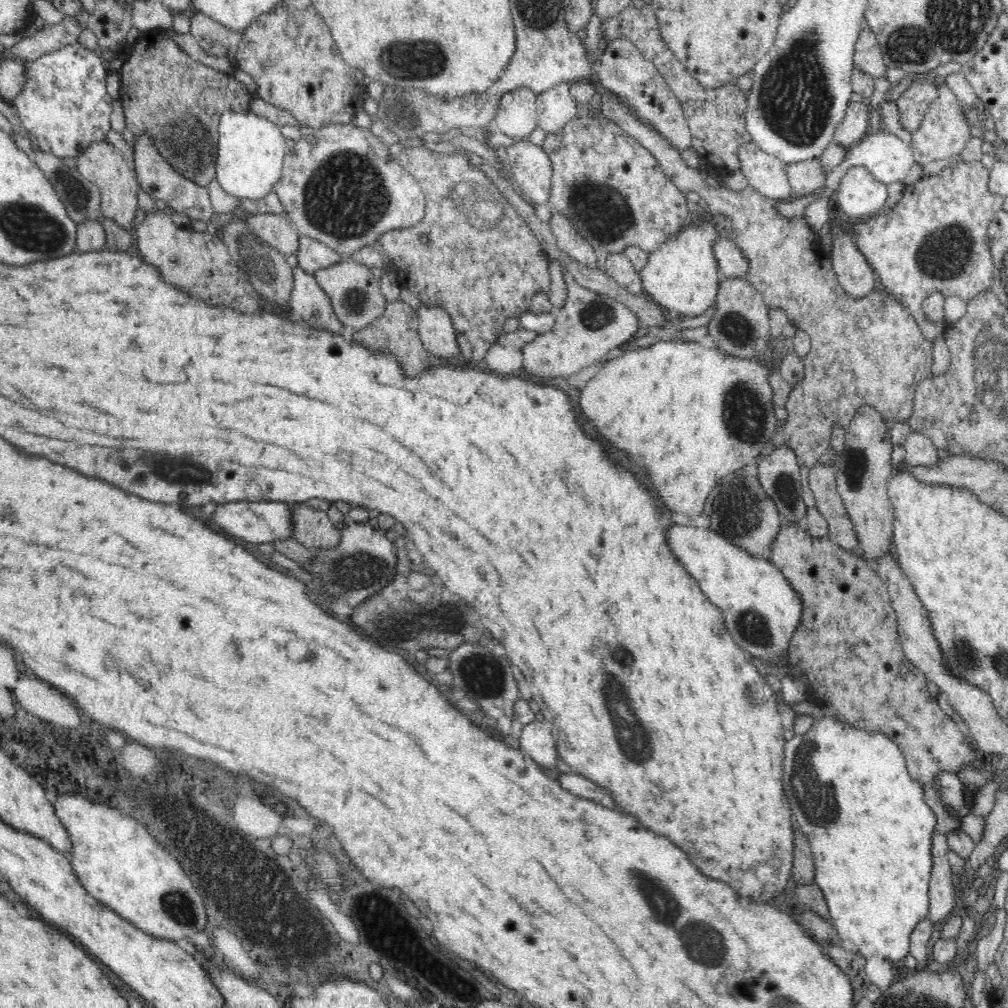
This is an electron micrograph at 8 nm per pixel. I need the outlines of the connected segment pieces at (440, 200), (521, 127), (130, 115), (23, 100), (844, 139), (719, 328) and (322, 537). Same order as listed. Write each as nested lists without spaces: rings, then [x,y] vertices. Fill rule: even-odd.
[[[410,146],[403,148],[399,156],[396,157],[398,163],[408,171],[421,186],[425,196],[424,218],[401,230],[391,230],[388,234],[392,246],[388,244],[388,254],[391,260],[391,272],[397,274],[400,282],[408,288],[424,305],[440,306],[446,309],[454,329],[456,329],[457,343],[461,347],[461,356],[465,364],[473,364],[482,361],[488,352],[488,346],[498,340],[498,336],[504,330],[506,318],[525,314],[524,310],[530,308],[530,300],[536,291],[548,291],[550,288],[550,273],[548,268],[549,258],[542,246],[536,239],[534,232],[528,224],[514,210],[514,206],[506,201],[506,198],[496,189],[496,185],[488,176],[480,170],[480,176],[474,172],[476,168],[472,166],[470,172],[466,168],[465,157],[458,151],[455,154],[437,154],[428,148],[421,146]],[[446,190],[454,190],[458,194],[458,202],[454,206],[452,198],[446,198]],[[414,234],[427,234],[430,244],[426,246],[412,246]],[[400,254],[398,262],[394,262],[394,256]],[[398,264],[402,264],[402,274]]]
[[[529,88],[506,92],[498,102],[492,123],[513,141],[528,139],[537,126],[537,94]]]
[[[166,29],[141,32],[129,45],[118,70],[121,80],[118,99],[123,104],[125,126],[135,133],[135,137],[143,136],[142,132],[148,132],[150,137],[154,137],[157,152],[168,159],[172,168],[184,178],[207,187],[211,180],[216,179],[216,147],[219,144],[218,124],[221,113],[227,110],[249,110],[250,92],[232,74],[237,69],[236,64],[226,55],[215,57],[204,53],[198,40],[192,36],[192,30],[186,30],[186,52],[166,34]]]
[[[76,42],[54,52],[44,54],[33,61],[27,61],[27,81],[23,91],[11,102],[14,112],[26,128],[35,149],[57,157],[77,158],[92,143],[105,141],[110,132],[112,99],[106,91],[106,68],[102,65],[100,52],[92,51]]]
[[[849,103],[845,118],[836,126],[832,144],[838,144],[845,149],[858,144],[869,133],[868,112],[869,105]]]
[[[721,277],[716,296],[717,311],[711,321],[706,324],[707,335],[714,340],[714,346],[737,358],[756,358],[769,340],[770,319],[768,306],[758,289],[746,278]]]
[[[302,503],[292,504],[292,538],[309,548],[336,548],[340,542],[338,527],[330,522],[326,511]]]

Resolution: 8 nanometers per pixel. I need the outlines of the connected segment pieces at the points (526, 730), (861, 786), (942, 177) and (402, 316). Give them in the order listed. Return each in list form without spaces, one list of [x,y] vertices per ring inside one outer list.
[[[534,720],[530,724],[524,724],[519,737],[519,749],[544,767],[556,766],[560,760],[554,733],[542,721]]]
[[[834,715],[821,716],[815,720],[814,726],[806,734],[795,734],[792,739],[784,741],[784,790],[792,804],[792,816],[798,822],[804,836],[808,836],[812,852],[814,852],[815,884],[822,890],[829,908],[830,923],[837,930],[837,935],[845,941],[850,941],[858,948],[864,958],[882,957],[888,962],[898,962],[909,955],[910,935],[920,920],[926,919],[929,912],[929,883],[933,866],[932,840],[936,832],[936,814],[926,803],[923,785],[914,780],[906,768],[906,759],[900,747],[883,732],[865,731],[850,723],[840,720]]]
[[[961,161],[960,163],[942,169],[937,175],[922,176],[919,181],[905,186],[902,198],[893,208],[884,206],[880,212],[866,218],[861,218],[861,220],[853,227],[852,235],[854,235],[854,244],[856,244],[856,248],[858,248],[862,255],[866,257],[870,268],[874,269],[879,289],[888,292],[894,299],[899,301],[902,305],[905,305],[911,314],[916,316],[915,321],[922,328],[924,328],[924,325],[926,324],[926,320],[920,315],[922,304],[925,298],[929,294],[932,294],[932,292],[938,291],[945,297],[958,296],[968,302],[970,299],[974,299],[975,295],[980,291],[989,290],[992,286],[994,265],[992,264],[990,243],[988,243],[988,224],[994,220],[994,214],[999,210],[1002,210],[1004,199],[1000,195],[995,195],[989,189],[989,176],[990,170],[986,169],[981,161]]]
[[[398,298],[397,301],[387,303],[385,311],[380,318],[371,323],[365,332],[356,331],[353,334],[353,344],[359,344],[373,352],[381,354],[393,354],[401,363],[403,372],[408,376],[418,376],[420,372],[426,371],[428,363],[428,351],[418,336],[417,312],[404,300]]]

